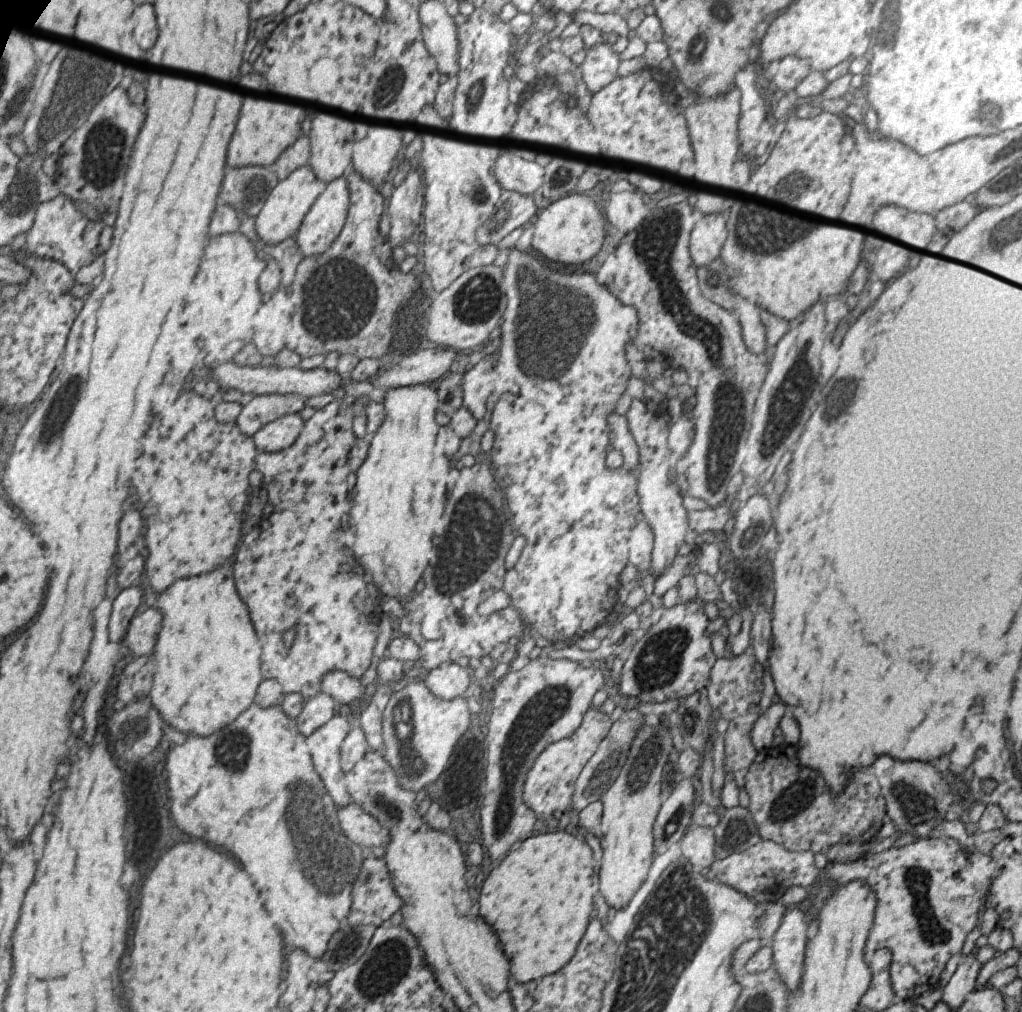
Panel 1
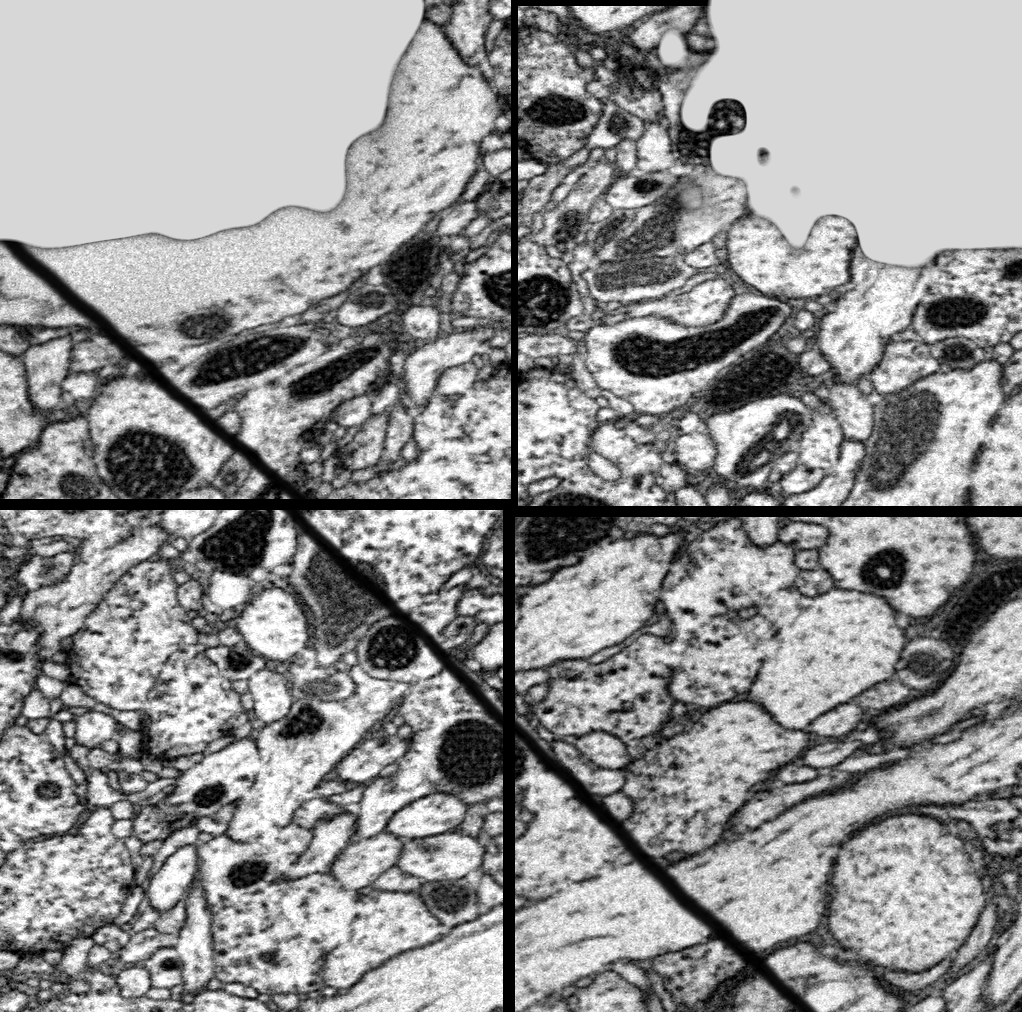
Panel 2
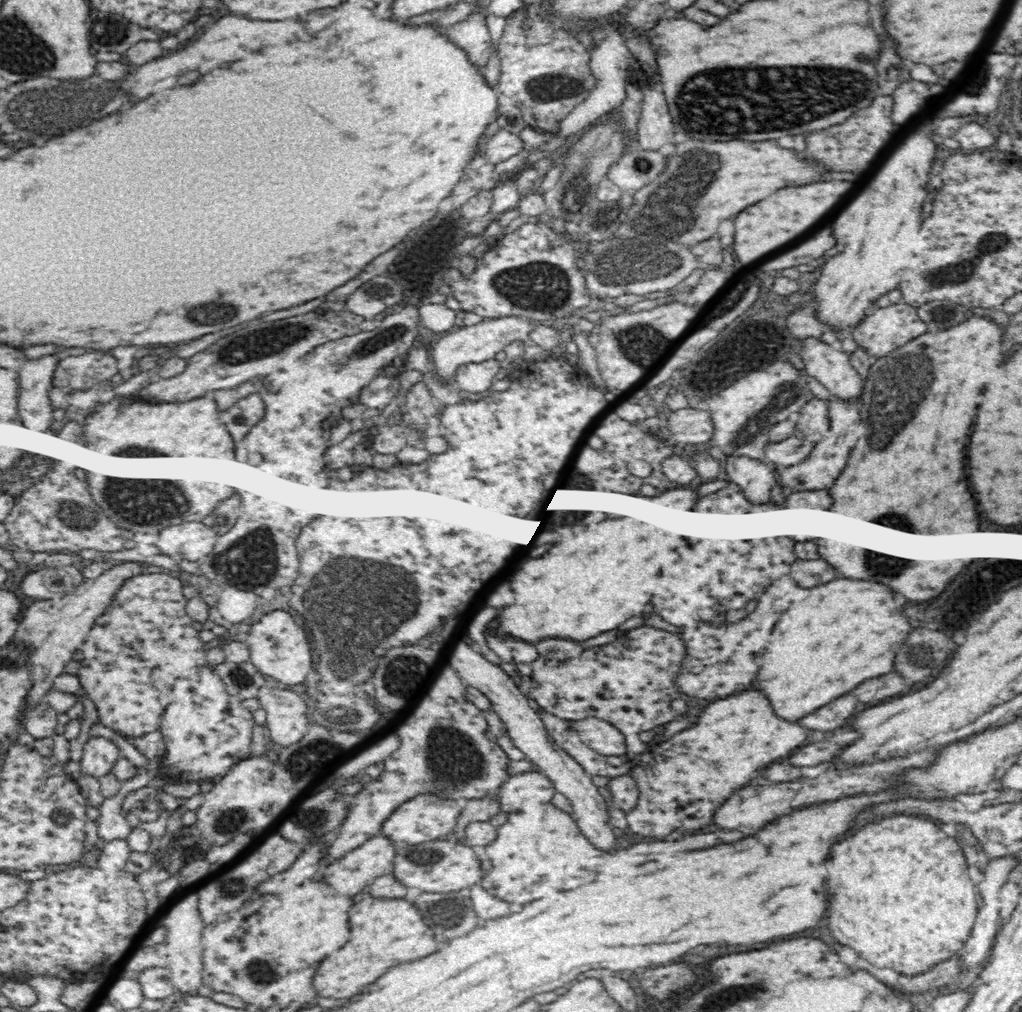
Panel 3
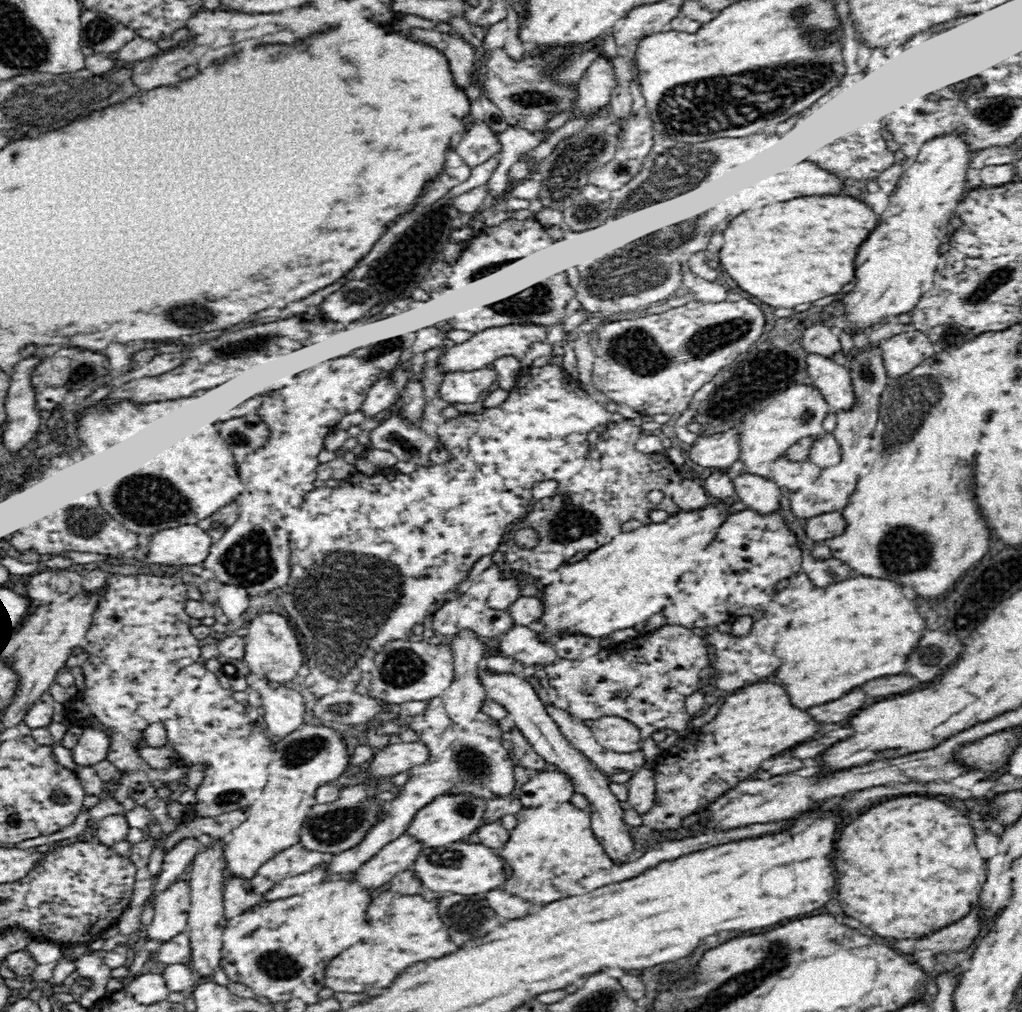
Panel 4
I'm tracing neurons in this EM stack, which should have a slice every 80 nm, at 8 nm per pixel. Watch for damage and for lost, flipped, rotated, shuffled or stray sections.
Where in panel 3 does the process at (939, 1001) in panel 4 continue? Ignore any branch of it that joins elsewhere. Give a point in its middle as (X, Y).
(946, 1009)

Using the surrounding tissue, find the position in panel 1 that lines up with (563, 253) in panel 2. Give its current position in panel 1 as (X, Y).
(681, 709)

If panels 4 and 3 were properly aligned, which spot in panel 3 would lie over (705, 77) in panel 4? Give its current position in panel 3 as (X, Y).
(719, 70)

